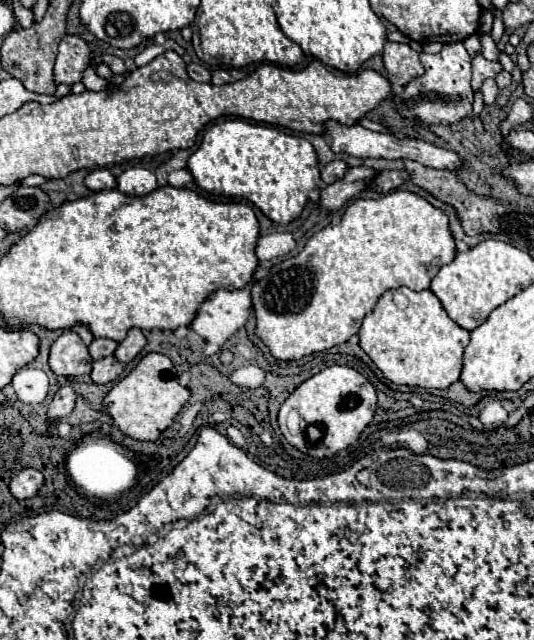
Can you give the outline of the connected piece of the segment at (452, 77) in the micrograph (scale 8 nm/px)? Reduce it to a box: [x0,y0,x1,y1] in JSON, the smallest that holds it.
[393,42,473,124]

